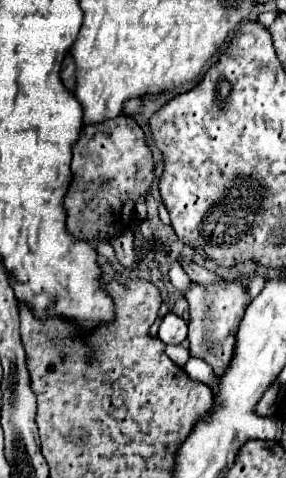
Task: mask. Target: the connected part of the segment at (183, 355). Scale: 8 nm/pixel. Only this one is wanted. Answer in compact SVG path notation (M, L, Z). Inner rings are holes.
M168 346L168 348L166 348L166 354L168 354L170 360L174 360L174 364L178 364L180 368L184 368L184 364L186 364L188 358L190 358L190 354L188 354L188 350L186 350L184 346Z

